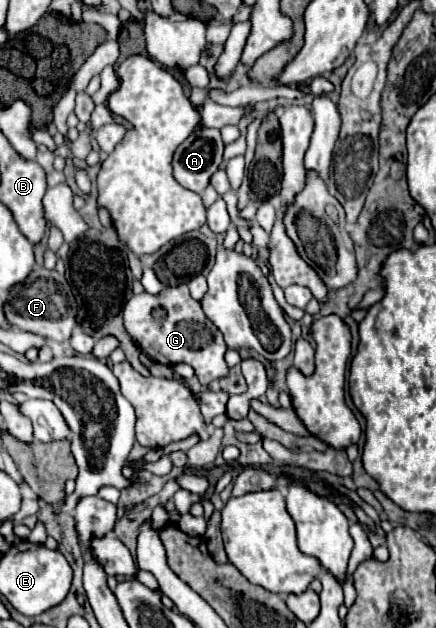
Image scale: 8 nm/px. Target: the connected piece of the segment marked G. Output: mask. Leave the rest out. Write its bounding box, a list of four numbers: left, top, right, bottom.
[124,282,228,386]

